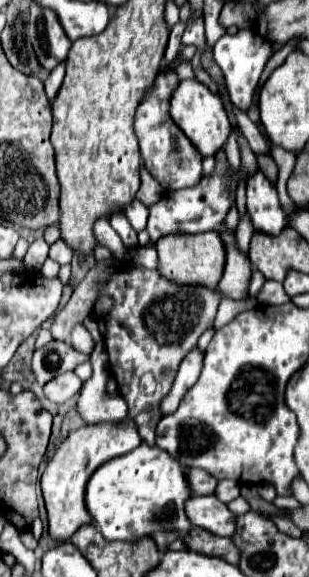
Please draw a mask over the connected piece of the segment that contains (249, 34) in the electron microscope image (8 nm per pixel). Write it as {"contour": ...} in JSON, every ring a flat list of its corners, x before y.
{"contour":[[241,29,237,35,229,35,223,33,221,39,215,43,213,47,213,59,215,63,221,67,223,75,225,75,225,83,229,89,229,97,231,103,241,109,241,111,249,111,251,109,251,101,253,101,253,93,259,81,259,75,269,59,269,55,273,55,271,45,253,29]]}

